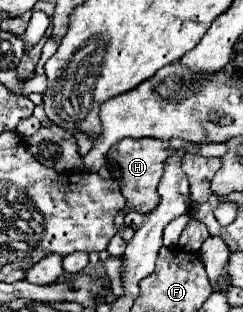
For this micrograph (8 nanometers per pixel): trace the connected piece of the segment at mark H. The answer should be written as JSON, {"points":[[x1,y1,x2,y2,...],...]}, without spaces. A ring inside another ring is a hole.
{"points":[[124,138,120,144,116,144,110,152,108,152,108,164,112,166,112,174,116,176,120,190,126,198,126,208,124,212,150,212,156,204,158,204,158,180,162,176,162,166,164,160,172,154,172,148,168,146,168,142,162,140,152,140,152,138,144,138,144,140,130,140]]}

